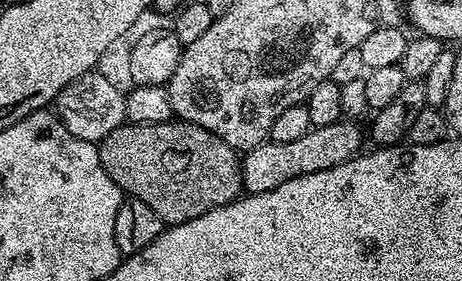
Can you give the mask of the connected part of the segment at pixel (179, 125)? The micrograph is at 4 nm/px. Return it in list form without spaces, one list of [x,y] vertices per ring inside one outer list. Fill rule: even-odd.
[[[170,121],[159,125],[124,122],[101,140],[97,149],[107,169],[107,177],[119,185],[119,189],[130,199],[143,201],[152,211],[159,213],[162,224],[186,223],[216,207],[222,207],[242,194],[241,159],[238,152],[227,141],[215,137],[207,129],[194,123]]]

